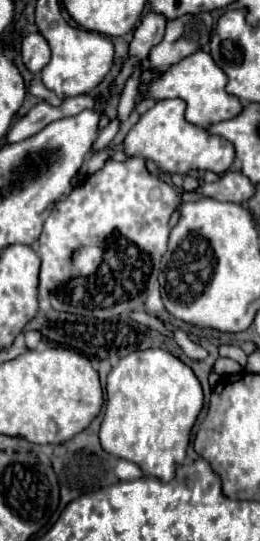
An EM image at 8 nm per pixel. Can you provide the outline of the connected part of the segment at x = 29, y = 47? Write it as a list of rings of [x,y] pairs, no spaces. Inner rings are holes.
[[[30,33],[22,41],[22,61],[32,73],[40,73],[50,61],[50,47],[40,33]]]

